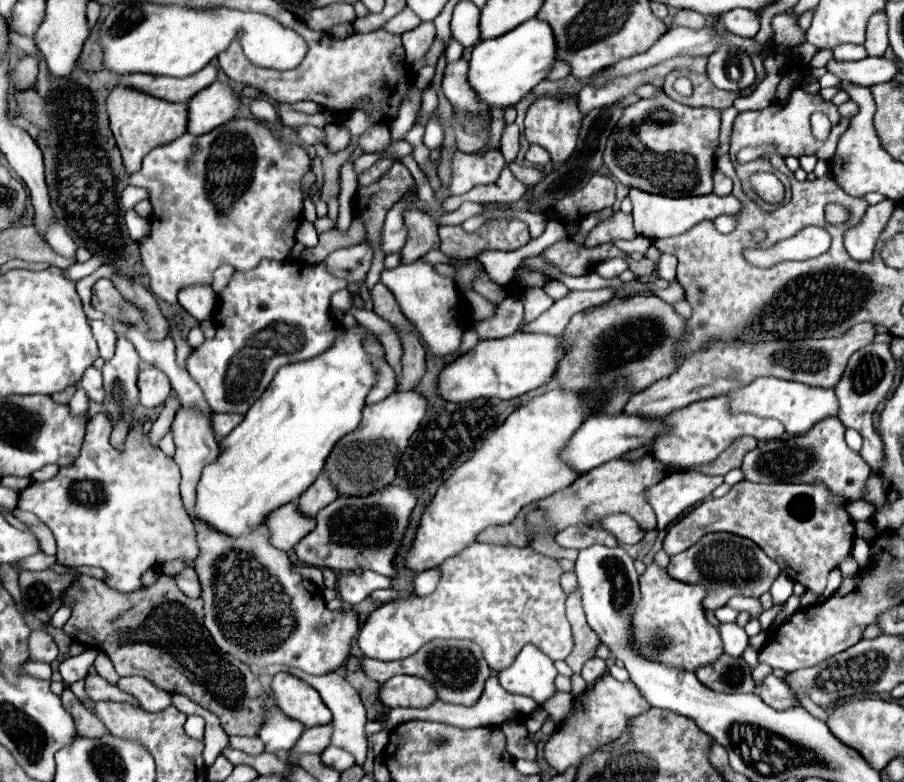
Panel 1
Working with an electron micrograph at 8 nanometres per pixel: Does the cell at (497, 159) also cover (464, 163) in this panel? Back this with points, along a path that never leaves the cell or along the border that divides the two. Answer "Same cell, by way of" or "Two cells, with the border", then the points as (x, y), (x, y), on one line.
Same cell, by way of (487, 178)

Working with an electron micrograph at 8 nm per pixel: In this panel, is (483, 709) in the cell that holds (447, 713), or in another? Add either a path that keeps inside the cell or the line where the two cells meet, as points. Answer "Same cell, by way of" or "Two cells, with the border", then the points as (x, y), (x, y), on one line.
Same cell, by way of (465, 717)

